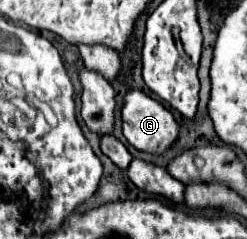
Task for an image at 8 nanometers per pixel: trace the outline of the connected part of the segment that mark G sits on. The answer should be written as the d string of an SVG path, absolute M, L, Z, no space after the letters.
M130 88L124 94L124 106L122 106L120 114L122 114L122 132L124 132L126 140L138 150L162 154L174 144L174 140L178 136L178 122L174 120L174 116L158 100L146 96L142 90Z

